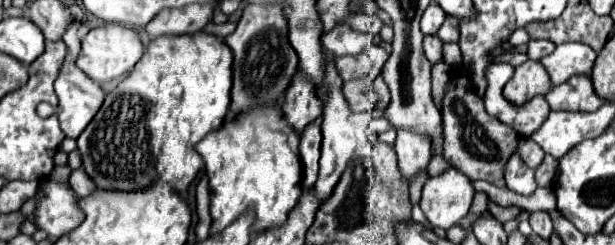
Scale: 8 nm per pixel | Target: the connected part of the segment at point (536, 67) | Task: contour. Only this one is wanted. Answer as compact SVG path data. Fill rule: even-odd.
M526 61L516 67L514 77L504 85L504 99L512 105L526 105L536 95L546 95L552 89L546 69L538 61Z

